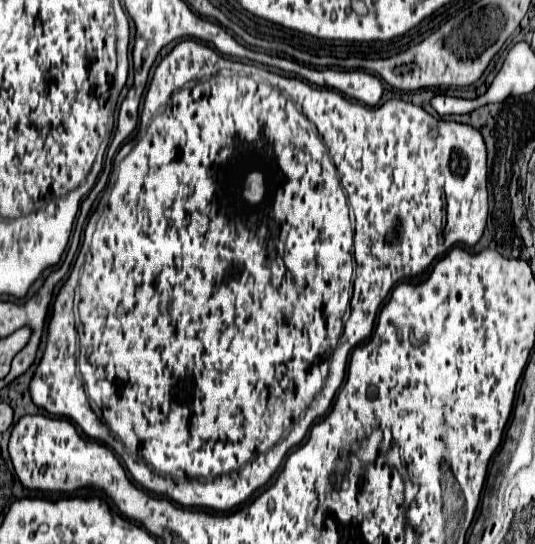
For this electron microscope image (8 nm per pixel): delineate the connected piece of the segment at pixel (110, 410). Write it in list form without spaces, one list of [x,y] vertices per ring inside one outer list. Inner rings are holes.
[[[181,41],[167,57],[161,59],[161,63],[155,69],[155,75],[151,79],[151,85],[147,89],[145,95],[145,105],[143,105],[143,115],[141,115],[141,135],[136,140],[126,142],[116,154],[113,161],[113,171],[109,177],[108,184],[97,202],[96,208],[89,217],[89,221],[84,230],[83,242],[79,248],[78,256],[73,264],[69,277],[61,287],[61,293],[57,295],[57,301],[53,305],[53,317],[49,323],[49,337],[47,337],[47,347],[43,353],[43,359],[37,367],[37,373],[31,381],[31,397],[33,403],[43,407],[47,413],[51,415],[59,415],[65,417],[73,423],[77,423],[83,433],[95,441],[105,443],[109,449],[115,451],[115,455],[125,463],[125,467],[129,469],[131,477],[143,485],[147,491],[159,495],[159,497],[167,497],[183,507],[199,507],[199,509],[211,509],[211,511],[231,511],[237,505],[245,503],[257,489],[261,489],[277,471],[277,467],[283,463],[285,455],[289,453],[289,449],[293,449],[295,445],[299,445],[303,441],[303,437],[307,435],[309,427],[321,419],[335,397],[335,391],[342,386],[345,380],[345,367],[347,367],[347,357],[351,355],[353,347],[357,347],[359,343],[363,343],[365,339],[369,339],[371,329],[373,329],[373,321],[377,315],[377,309],[385,303],[385,299],[389,297],[391,289],[405,279],[411,279],[415,275],[421,275],[437,257],[441,257],[443,253],[447,253],[453,245],[463,243],[467,247],[473,247],[485,229],[487,223],[487,211],[489,211],[489,201],[487,201],[487,151],[485,151],[485,141],[481,137],[481,133],[477,133],[477,129],[473,129],[471,125],[463,125],[463,123],[455,123],[455,121],[439,121],[435,117],[431,117],[423,107],[417,107],[413,103],[401,101],[401,99],[389,99],[387,103],[383,103],[379,109],[377,107],[367,107],[363,103],[355,103],[349,101],[345,97],[341,97],[339,92],[330,88],[320,88],[310,83],[305,83],[297,77],[284,77],[277,73],[269,71],[267,68],[257,64],[245,64],[239,61],[227,59],[219,53],[215,53],[211,47],[197,43],[197,41]],[[255,169],[263,169],[263,177],[267,181],[267,193],[265,199],[259,205],[249,205],[243,195],[241,195],[241,185],[247,173],[255,171]]]

